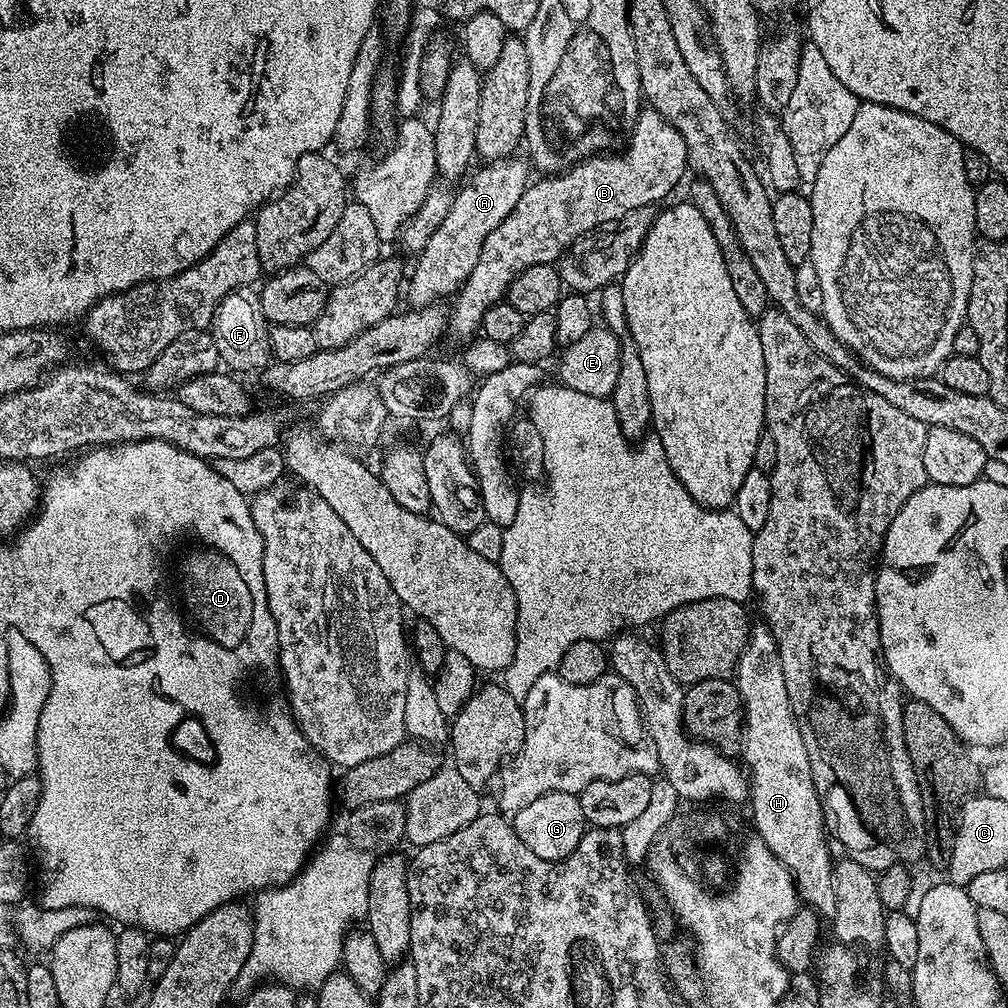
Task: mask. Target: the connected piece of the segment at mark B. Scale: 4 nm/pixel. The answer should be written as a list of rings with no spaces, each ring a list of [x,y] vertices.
[[[645,107],[631,125],[632,133],[628,136],[628,152],[621,156],[613,154],[597,154],[572,165],[567,172],[548,174],[540,181],[529,183],[518,204],[495,226],[487,235],[482,245],[481,254],[474,270],[466,278],[454,299],[450,304],[448,317],[448,332],[456,335],[458,339],[468,342],[480,332],[480,323],[490,310],[490,306],[501,303],[508,295],[510,282],[522,274],[530,266],[542,266],[543,264],[556,264],[564,251],[571,246],[580,236],[584,236],[590,230],[601,228],[603,224],[612,224],[618,218],[630,214],[630,210],[650,208],[659,205],[659,200],[664,200],[680,184],[684,172],[688,168],[688,155],[686,144],[682,142],[682,136],[678,134],[662,114],[658,114],[653,108]]]

